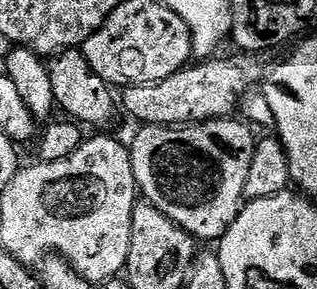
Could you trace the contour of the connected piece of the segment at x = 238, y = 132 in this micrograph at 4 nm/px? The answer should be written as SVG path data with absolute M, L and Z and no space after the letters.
M229 117L181 128L142 126L134 143L129 143L128 146L139 195L160 212L164 212L168 220L203 243L213 243L226 235L244 205L244 183L248 180L248 168L252 165L256 134L253 134L254 130L245 121L234 121L238 120Z

